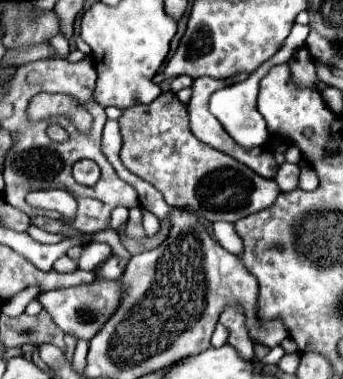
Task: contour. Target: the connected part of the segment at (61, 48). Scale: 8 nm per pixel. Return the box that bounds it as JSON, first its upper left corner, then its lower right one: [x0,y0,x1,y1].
[49,33,69,57]

